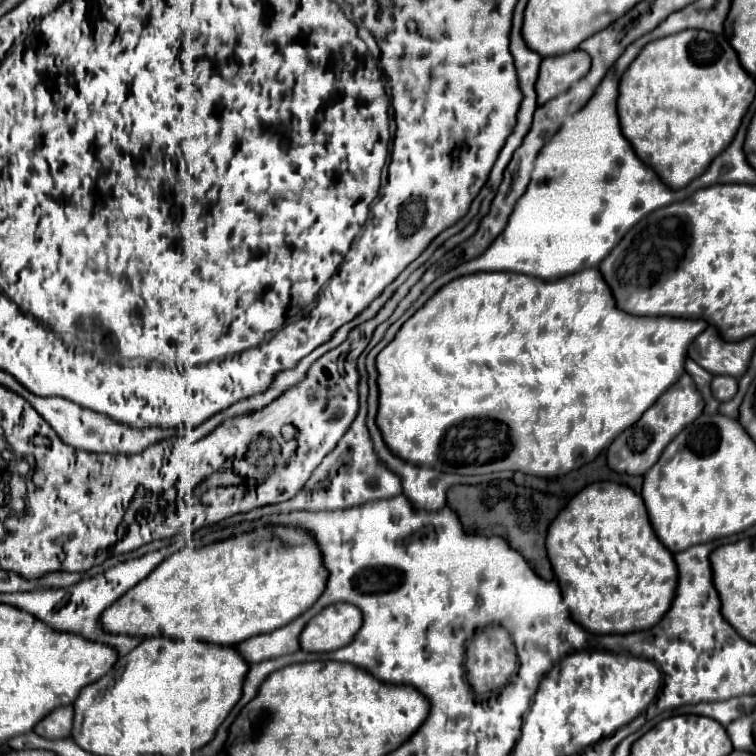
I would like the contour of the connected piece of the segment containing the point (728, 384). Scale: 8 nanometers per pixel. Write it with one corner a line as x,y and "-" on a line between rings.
714,377
712,379
712,383
710,383
710,389
712,389
712,395
720,401
720,403
724,403
724,401
730,401
734,395
736,395
736,391
738,391
738,381
736,379
732,379
732,377

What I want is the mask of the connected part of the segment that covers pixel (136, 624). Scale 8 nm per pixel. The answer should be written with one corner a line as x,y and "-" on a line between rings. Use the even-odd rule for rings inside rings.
264,527
226,541
218,541
200,549
184,547
164,559
142,583
134,585
122,599
102,611
98,619
102,629
112,635
128,637
168,637
196,639
212,645
234,647
254,635
276,631
310,609
326,583
326,571
318,555
318,547
306,531
296,527

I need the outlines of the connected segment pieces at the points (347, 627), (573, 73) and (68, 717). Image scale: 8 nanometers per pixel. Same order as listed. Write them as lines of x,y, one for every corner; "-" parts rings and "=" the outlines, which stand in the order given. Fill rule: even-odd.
336,603
322,609
302,629
298,641
306,653
328,653
344,647
354,639
354,631
362,625
362,613
348,603
=
580,49
570,51
566,55
542,59
536,81
538,105
544,105
556,95
568,91
570,85
582,79
582,75
586,75
588,69
590,69
590,57
=
58,707
42,719
32,731
44,739
66,739
70,735
74,711
72,707

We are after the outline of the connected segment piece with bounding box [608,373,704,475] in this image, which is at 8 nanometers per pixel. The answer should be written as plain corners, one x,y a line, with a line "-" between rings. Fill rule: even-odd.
682,375
634,425
624,429
614,441
612,447
608,447
608,465
618,473
636,473
644,475
656,461
658,455
662,455
666,443
682,431
688,423
692,423
704,409
704,401
698,395
698,389
694,387
694,381
690,375

